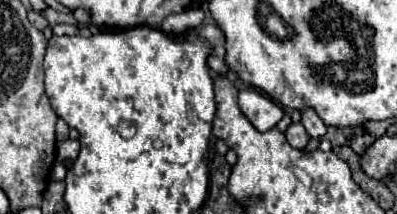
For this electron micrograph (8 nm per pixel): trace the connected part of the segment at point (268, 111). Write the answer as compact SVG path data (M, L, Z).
M243 89L239 93L239 107L245 117L249 117L249 121L255 125L255 129L261 131L273 129L283 117L283 109L277 107L277 103L253 89Z

